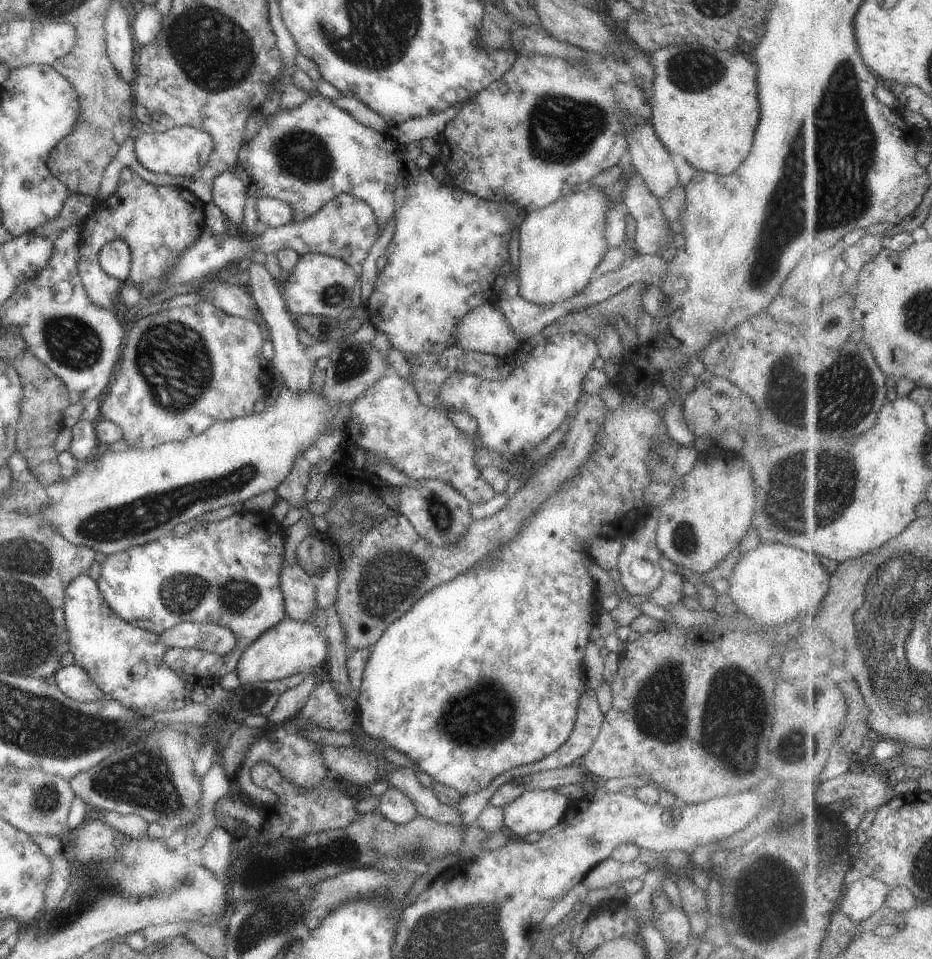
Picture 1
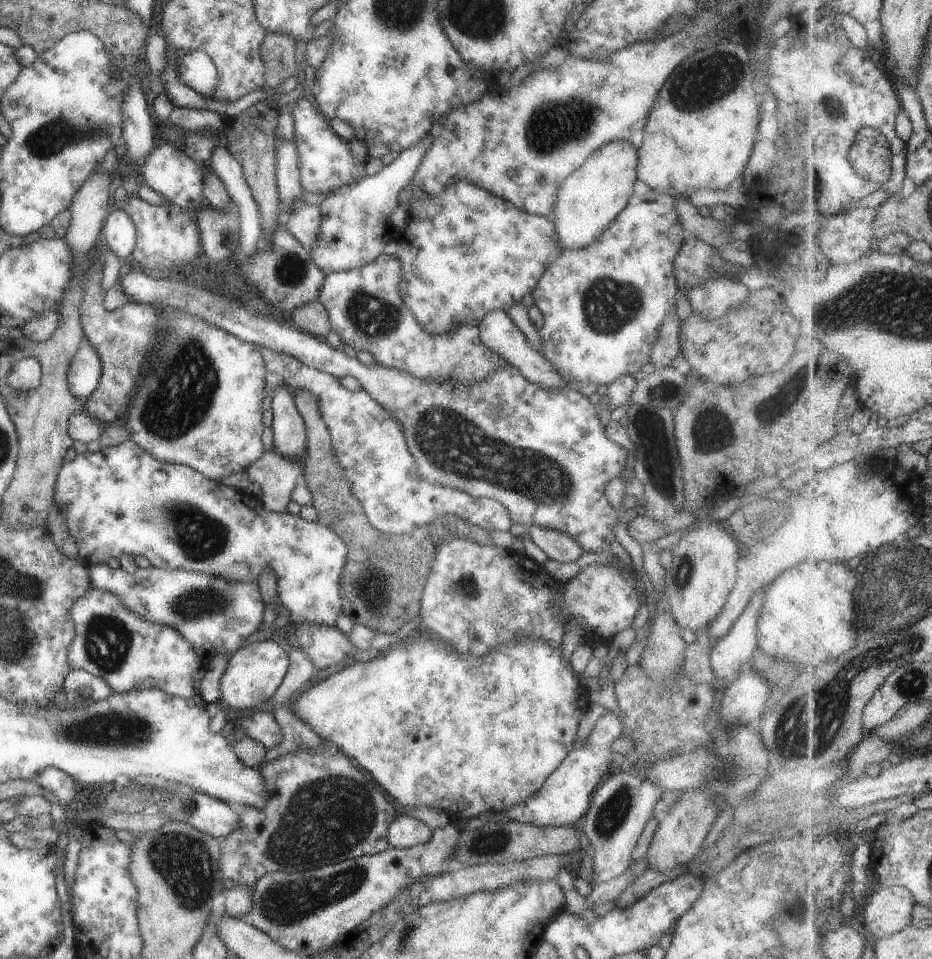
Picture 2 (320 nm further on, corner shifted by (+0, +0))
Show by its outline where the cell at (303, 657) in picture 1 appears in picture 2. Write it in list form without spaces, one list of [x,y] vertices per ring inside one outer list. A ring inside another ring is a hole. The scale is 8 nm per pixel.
[[[267,637],[252,638],[251,642],[230,654],[219,679],[218,700],[224,709],[252,711],[265,707],[266,700],[280,685],[288,667],[288,658],[283,644],[277,644]]]

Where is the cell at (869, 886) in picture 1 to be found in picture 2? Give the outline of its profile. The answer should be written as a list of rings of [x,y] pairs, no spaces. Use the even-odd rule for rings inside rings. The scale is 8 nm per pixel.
[[[881,888],[865,898],[859,917],[878,940],[896,935],[911,925],[916,903],[908,888]]]

